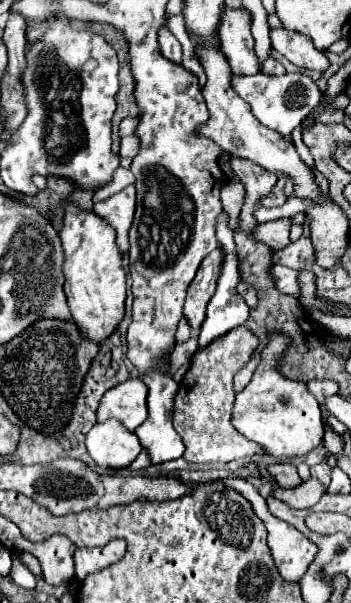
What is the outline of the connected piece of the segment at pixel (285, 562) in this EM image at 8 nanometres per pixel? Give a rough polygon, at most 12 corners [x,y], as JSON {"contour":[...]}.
{"contour":[[224,479],[252,503],[284,581],[300,581],[316,545],[268,511],[244,479]]}

